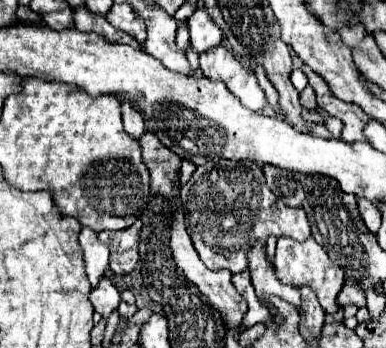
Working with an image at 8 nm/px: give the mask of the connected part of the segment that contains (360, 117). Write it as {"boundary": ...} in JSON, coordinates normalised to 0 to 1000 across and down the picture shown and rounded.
{"boundary":[[[795,187],[780,193],[785,210],[801,227],[801,244],[816,256],[821,267],[821,302],[832,313],[842,313],[858,336],[873,336],[889,348],[889,376],[883,376],[883,399],[920,411],[920,405],[951,405],[940,394],[940,371],[946,353],[956,353],[956,336],[935,319],[935,307],[920,307],[915,296],[894,296],[883,284],[873,284],[852,244],[842,239],[842,227],[832,216],[821,216],[811,198],[801,198]]]}

